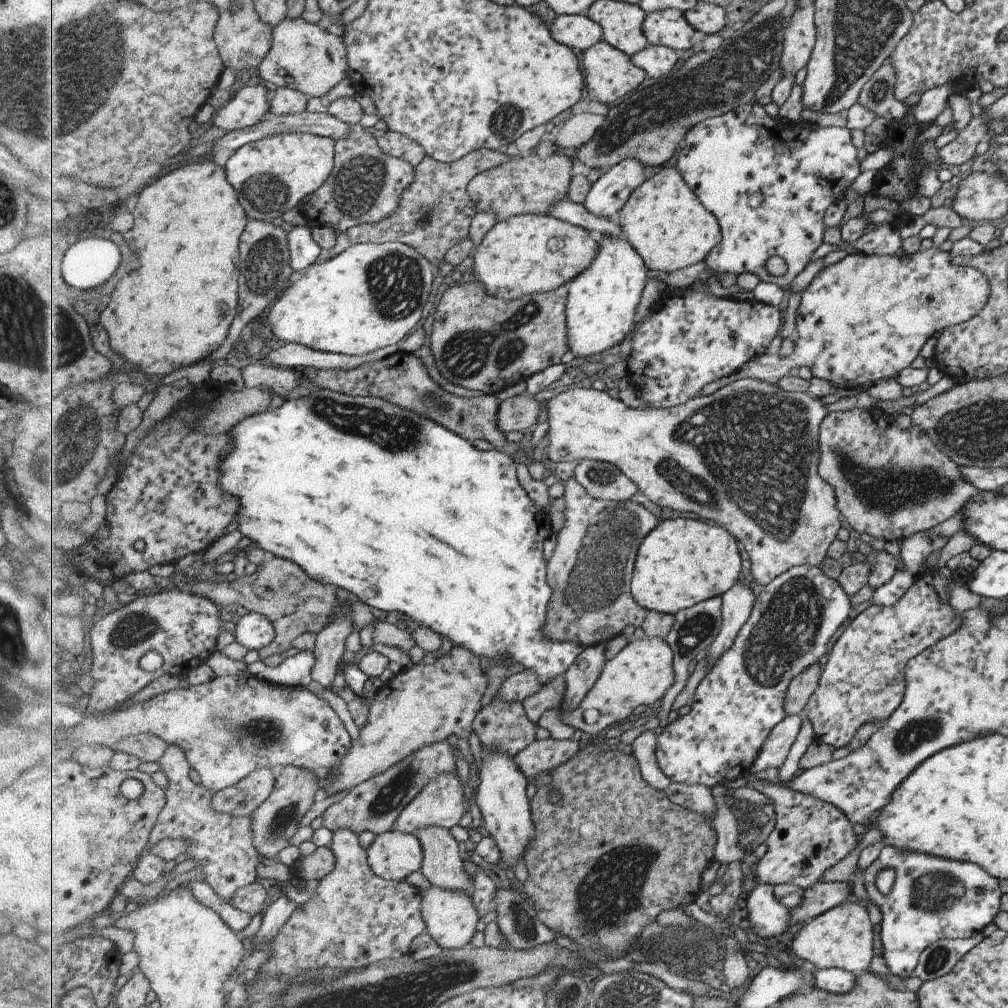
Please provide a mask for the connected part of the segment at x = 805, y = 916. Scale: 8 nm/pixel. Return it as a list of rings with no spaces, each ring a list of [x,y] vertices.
[[[816,881],[809,889],[803,890],[801,903],[790,910],[790,928],[812,920],[832,907],[848,900],[849,886],[846,882]]]

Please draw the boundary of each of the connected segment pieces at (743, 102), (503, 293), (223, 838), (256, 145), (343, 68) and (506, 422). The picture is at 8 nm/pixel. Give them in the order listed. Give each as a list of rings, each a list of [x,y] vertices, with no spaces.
[[[754,15],[736,33],[726,35],[724,44],[717,50],[700,51],[685,64],[681,66],[677,64],[677,70],[673,70],[667,78],[663,78],[663,81],[639,92],[627,94],[623,102],[619,102],[605,115],[605,123],[595,137],[573,154],[583,165],[590,169],[599,169],[602,173],[629,159],[637,160],[643,167],[669,162],[679,148],[679,141],[685,139],[696,125],[714,117],[724,116],[751,103],[759,87],[763,86],[772,72],[779,68],[784,54],[785,36],[785,28],[781,27],[779,16]]]
[[[524,213],[499,221],[482,242],[472,249],[472,270],[490,296],[517,299],[530,293],[547,293],[573,281],[593,263],[598,252],[598,236],[585,228],[564,222],[545,213]]]
[[[177,744],[169,745],[160,760],[161,770],[169,778],[169,786],[166,788],[167,802],[165,808],[159,814],[155,828],[150,835],[150,846],[157,846],[163,840],[191,840],[191,845],[186,848],[182,857],[190,858],[195,862],[202,862],[194,870],[205,874],[207,881],[213,890],[225,900],[231,902],[233,896],[258,881],[257,866],[262,860],[261,854],[255,844],[255,832],[253,832],[253,820],[249,818],[235,818],[223,812],[217,812],[211,806],[212,793],[202,784],[195,784],[189,776],[193,766],[189,764],[189,758],[183,748]]]
[[[309,132],[282,133],[245,144],[228,156],[223,165],[225,174],[235,187],[248,218],[270,223],[320,190],[336,167],[336,142]]]
[[[303,17],[283,20],[273,32],[273,48],[258,69],[267,83],[299,90],[308,97],[325,99],[350,76],[348,47],[342,36],[327,32],[322,24],[311,24]]]
[[[520,395],[500,404],[498,426],[505,432],[523,432],[539,420],[542,402],[537,396]]]

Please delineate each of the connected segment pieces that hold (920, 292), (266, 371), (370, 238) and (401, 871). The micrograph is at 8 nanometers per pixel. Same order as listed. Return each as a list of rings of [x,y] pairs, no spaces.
[[[929,248],[928,250],[917,251],[915,254],[899,253],[894,256],[886,255],[868,255],[864,256],[860,253],[847,255],[841,261],[828,266],[815,274],[813,280],[811,280],[808,287],[804,290],[801,298],[801,304],[797,310],[796,316],[796,330],[799,333],[797,347],[793,354],[788,357],[780,357],[777,355],[765,354],[758,357],[756,360],[750,361],[745,364],[737,373],[734,373],[729,379],[712,383],[709,387],[704,389],[701,395],[711,395],[718,392],[722,387],[729,385],[733,381],[738,379],[747,379],[748,377],[753,379],[760,379],[761,381],[767,381],[769,383],[776,383],[777,380],[783,379],[788,376],[788,372],[795,370],[795,368],[807,367],[813,377],[817,377],[825,382],[831,382],[837,388],[847,389],[850,386],[856,385],[866,390],[877,380],[895,378],[900,370],[909,367],[913,359],[919,355],[919,350],[923,343],[936,332],[941,333],[945,328],[968,322],[971,318],[974,318],[988,302],[990,296],[990,280],[984,273],[966,265],[952,266],[950,264],[950,258],[947,253],[939,251],[937,248]]]
[[[265,359],[257,360],[242,369],[242,386],[245,388],[264,386],[270,388],[277,395],[289,396],[292,390],[299,386],[298,374],[290,368],[275,366]]]
[[[478,149],[453,163],[441,163],[431,156],[414,168],[414,182],[402,195],[399,209],[382,222],[361,224],[339,234],[333,256],[360,243],[404,243],[415,247],[435,266],[443,262],[447,252],[470,235],[472,221],[476,218],[478,204],[468,187],[482,173],[509,163],[512,158],[492,149]]]
[[[391,830],[377,836],[367,850],[373,871],[389,881],[405,881],[424,866],[424,844],[416,835]]]

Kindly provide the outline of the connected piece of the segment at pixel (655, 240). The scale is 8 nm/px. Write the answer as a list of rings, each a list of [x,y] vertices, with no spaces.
[[[677,167],[662,169],[636,189],[628,204],[620,211],[620,226],[632,242],[633,247],[640,252],[640,256],[644,259],[648,268],[665,273],[689,268],[689,266],[698,262],[705,262],[708,255],[716,249],[724,238],[716,215],[712,214],[701,203],[701,200],[696,196],[696,192],[688,186]]]

